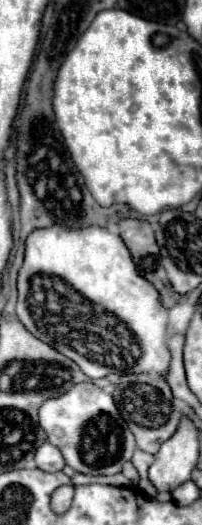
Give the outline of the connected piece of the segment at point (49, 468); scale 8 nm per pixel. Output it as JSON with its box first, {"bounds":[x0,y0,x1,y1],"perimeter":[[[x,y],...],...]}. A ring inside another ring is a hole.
{"bounds":[35,442,65,472],"perimeter":[[[45,442],[35,454],[35,466],[43,472],[59,472],[59,470],[63,470],[65,460],[63,460],[61,452],[55,446]]]}

